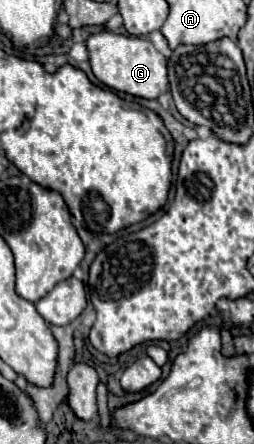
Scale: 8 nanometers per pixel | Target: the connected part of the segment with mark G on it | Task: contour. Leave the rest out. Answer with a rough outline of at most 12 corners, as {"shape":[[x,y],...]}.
{"shape":[[88,38],[94,76],[116,92],[156,100],[166,58],[148,38]]}

